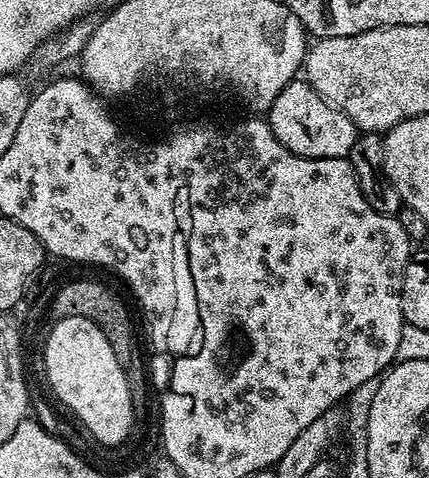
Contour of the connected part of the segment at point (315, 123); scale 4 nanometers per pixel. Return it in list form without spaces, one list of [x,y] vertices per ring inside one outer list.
[[[305,79],[290,81],[284,91],[274,97],[268,120],[280,144],[296,155],[312,159],[349,158],[360,132],[348,115],[332,108]]]

